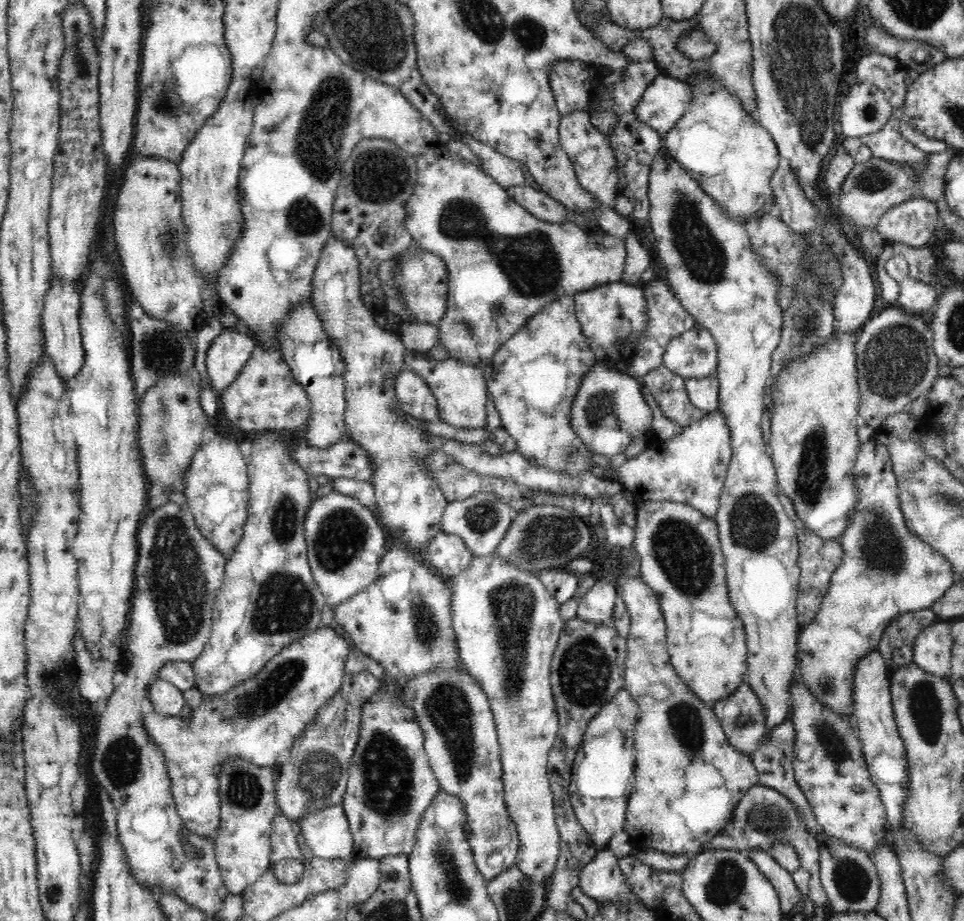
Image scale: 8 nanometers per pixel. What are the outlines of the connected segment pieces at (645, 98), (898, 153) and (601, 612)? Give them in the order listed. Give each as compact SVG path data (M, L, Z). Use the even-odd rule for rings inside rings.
M660 74L647 86L639 103L635 106L636 117L644 125L648 125L653 130L658 131L662 137L672 130L678 124L680 118L688 112L687 108L690 101L690 89L686 82Z
M893 116L882 130L861 136L860 142L871 148L874 157L908 165L919 175L925 169L929 154L902 137L900 124L898 118Z
M598 579L584 594L577 610L577 616L584 621L612 624L616 601L620 600L616 584Z

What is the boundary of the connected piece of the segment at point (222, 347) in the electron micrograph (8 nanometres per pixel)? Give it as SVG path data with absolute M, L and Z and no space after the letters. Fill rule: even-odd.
M226 329L210 344L206 353L207 373L218 395L232 384L248 362L256 341L242 329Z

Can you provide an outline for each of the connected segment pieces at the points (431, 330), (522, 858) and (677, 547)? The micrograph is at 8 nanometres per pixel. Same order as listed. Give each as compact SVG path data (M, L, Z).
M406 322L400 325L398 334L404 346L410 351L426 353L439 344L439 330L437 325L426 322Z
M495 553L488 554L488 556L478 556L478 558L473 556L468 568L466 568L464 572L456 575L454 580L452 580L452 590L452 624L454 632L456 633L461 666L479 684L479 687L484 691L484 694L486 694L493 714L493 719L496 723L497 736L501 748L500 758L503 768L504 800L509 817L516 825L519 836L519 851L515 860L515 865L518 867L518 870L528 876L528 879L550 886L560 852L560 833L556 822L553 792L551 791L550 781L547 775L547 762L550 749L556 743L559 731L559 716L555 709L550 675L553 654L558 646L558 639L560 638L564 622L562 616L560 616L561 605L548 593L547 588L542 584L537 573L524 572L514 565L508 564L507 560L498 558L495 556Z
M643 501L644 504L636 509L636 530L634 532L634 543L637 555L639 556L639 577L660 597L660 609L663 612L665 623L667 626L667 649L669 659L676 671L676 674L686 683L686 686L698 698L702 699L706 704L712 706L717 700L723 699L725 696L731 695L740 683L746 680L747 671L747 634L743 625L743 620L732 607L729 600L729 590L725 577L725 560L721 543L719 540L719 527L715 518L704 516L699 510L687 506L685 503L671 501Z

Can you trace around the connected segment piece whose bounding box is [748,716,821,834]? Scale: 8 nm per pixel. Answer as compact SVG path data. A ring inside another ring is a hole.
M790 716L786 717L776 728L771 731L766 731L765 738L762 740L762 744L752 753L748 754L753 765L758 771L759 781L758 785L767 786L773 788L783 794L788 800L791 800L799 813L801 823L805 828L813 834L819 834L821 832L820 826L815 819L813 810L807 801L806 795L795 779L794 774L794 745L796 744L796 729L793 725Z

